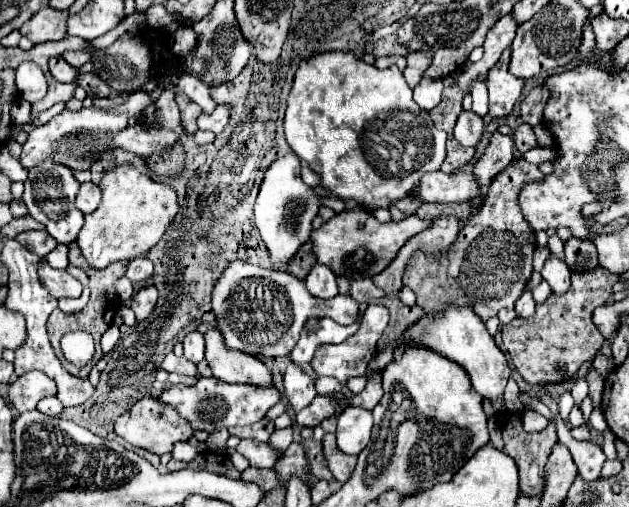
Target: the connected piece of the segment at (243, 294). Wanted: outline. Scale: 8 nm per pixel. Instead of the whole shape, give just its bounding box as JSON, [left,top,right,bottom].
[212,261,358,359]

